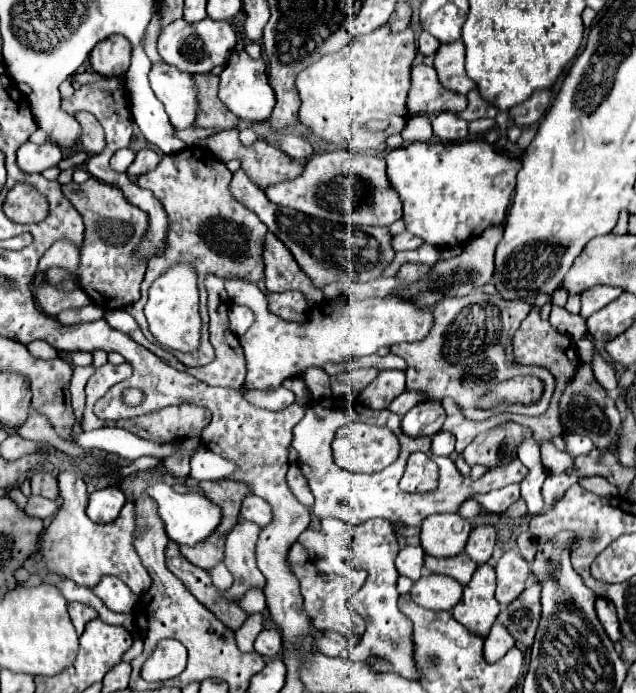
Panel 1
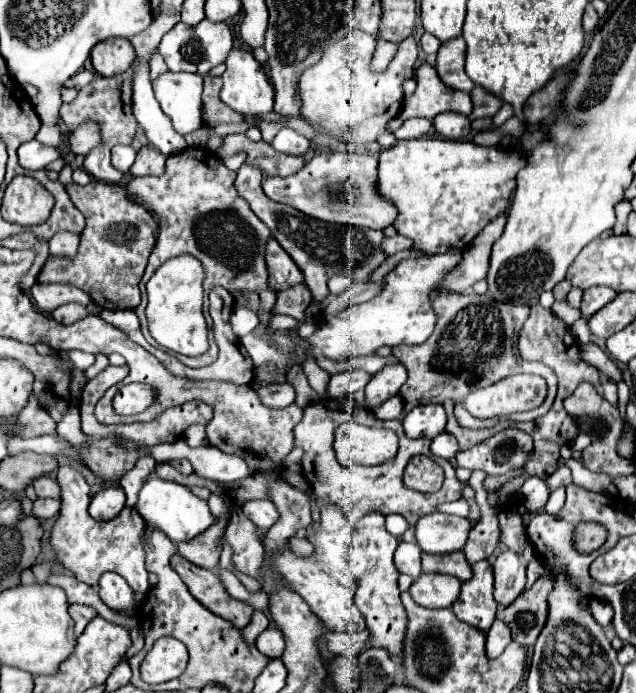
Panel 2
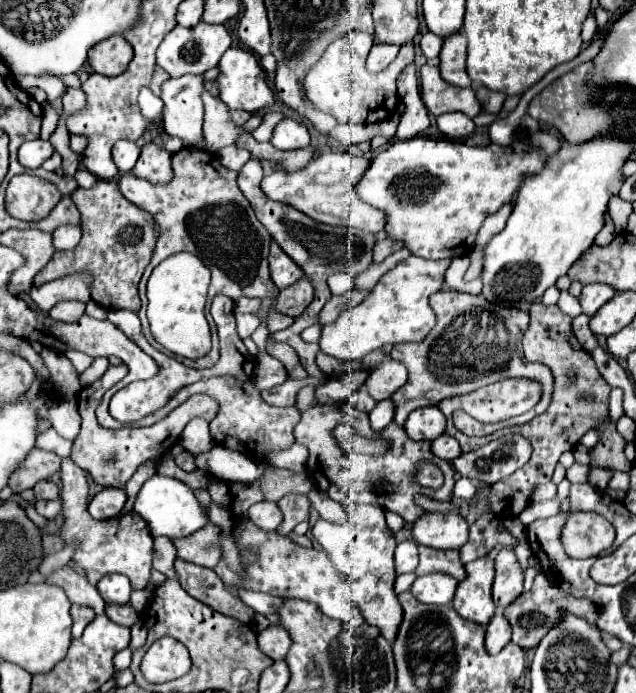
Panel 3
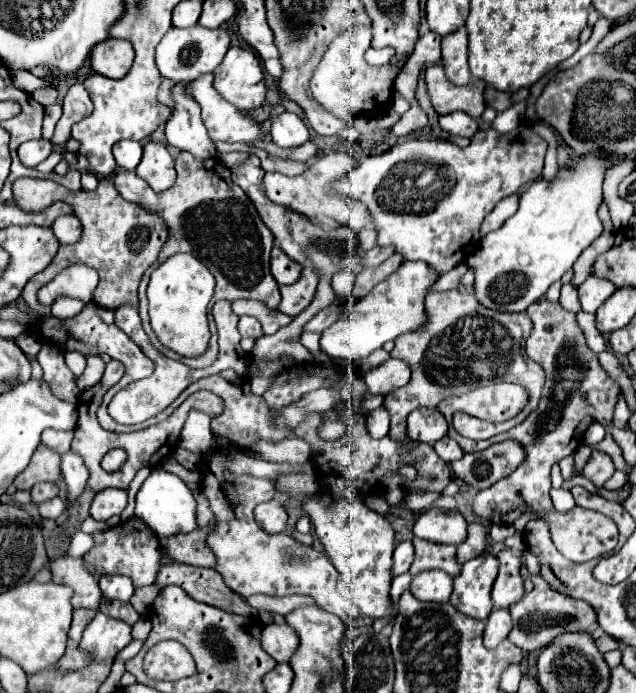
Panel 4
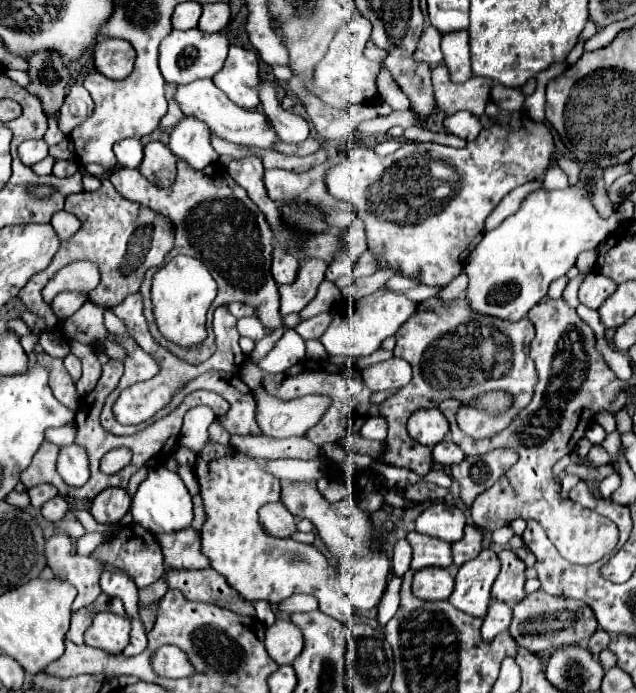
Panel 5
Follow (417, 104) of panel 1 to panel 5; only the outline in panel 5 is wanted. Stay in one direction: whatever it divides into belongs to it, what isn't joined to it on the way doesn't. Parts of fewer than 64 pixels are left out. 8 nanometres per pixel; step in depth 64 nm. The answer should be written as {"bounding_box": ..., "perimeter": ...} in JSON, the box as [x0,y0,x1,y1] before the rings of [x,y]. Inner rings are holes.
{"bounding_box":[432,64,492,116],"perimeter":[[[444,64],[432,70],[432,84],[438,110],[446,114],[456,114],[460,110],[466,110],[472,112],[474,116],[482,116],[492,90],[492,82],[488,82],[488,78],[476,78],[476,76],[472,76],[464,84],[454,84]]]}

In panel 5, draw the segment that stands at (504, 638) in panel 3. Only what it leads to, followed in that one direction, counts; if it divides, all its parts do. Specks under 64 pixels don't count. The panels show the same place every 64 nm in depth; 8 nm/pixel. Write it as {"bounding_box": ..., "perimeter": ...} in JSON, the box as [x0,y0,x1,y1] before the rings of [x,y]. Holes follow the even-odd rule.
{"bounding_box":[482,600,512,642],"perimeter":[[[492,600],[488,606],[488,614],[482,620],[482,638],[490,642],[498,632],[510,626],[510,620],[512,620],[512,610],[508,608],[508,604]]]}

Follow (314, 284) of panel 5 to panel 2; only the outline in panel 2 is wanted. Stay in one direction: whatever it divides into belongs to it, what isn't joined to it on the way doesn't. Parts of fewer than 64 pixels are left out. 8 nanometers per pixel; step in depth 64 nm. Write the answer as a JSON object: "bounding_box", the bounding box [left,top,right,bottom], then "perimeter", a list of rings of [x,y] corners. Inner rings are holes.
{"bounding_box":[274,284,312,322],"perimeter":[[[306,284],[292,286],[288,290],[280,290],[280,292],[276,292],[276,296],[278,296],[276,298],[278,302],[276,302],[276,308],[274,308],[276,314],[292,316],[298,322],[304,320],[304,310],[312,302],[312,296],[310,296],[310,290],[306,288]]]}

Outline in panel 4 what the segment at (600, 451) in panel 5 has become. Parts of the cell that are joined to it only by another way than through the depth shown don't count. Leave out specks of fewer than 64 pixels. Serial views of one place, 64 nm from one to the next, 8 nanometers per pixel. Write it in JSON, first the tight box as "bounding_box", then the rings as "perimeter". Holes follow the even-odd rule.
{"bounding_box":[582,450,614,488],"perimeter":[[[600,450],[592,452],[592,456],[590,456],[590,460],[588,460],[588,464],[584,466],[584,472],[582,472],[582,476],[590,478],[598,488],[602,488],[604,482],[612,474],[614,474],[614,464],[612,464],[610,456],[604,454],[604,452],[600,452]]]}

